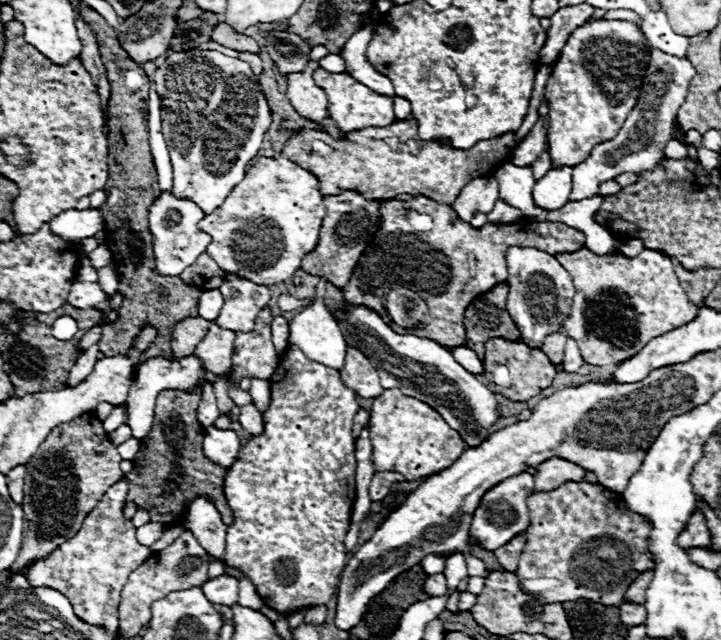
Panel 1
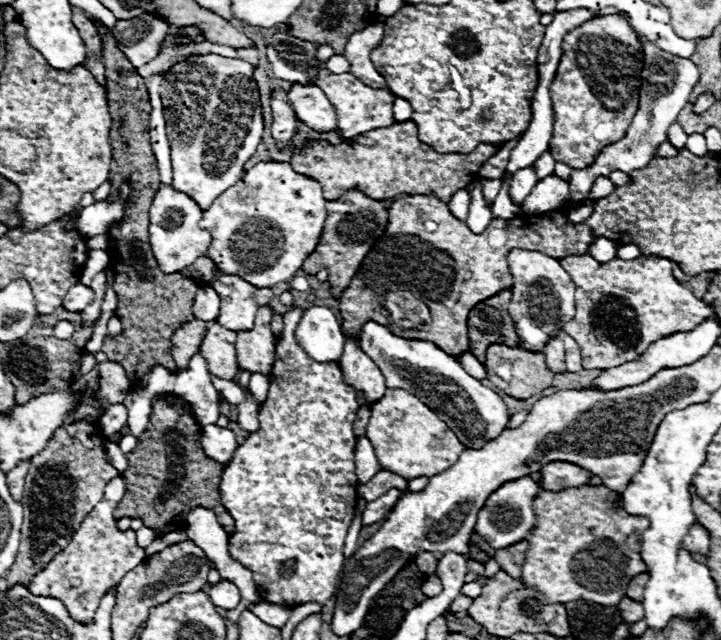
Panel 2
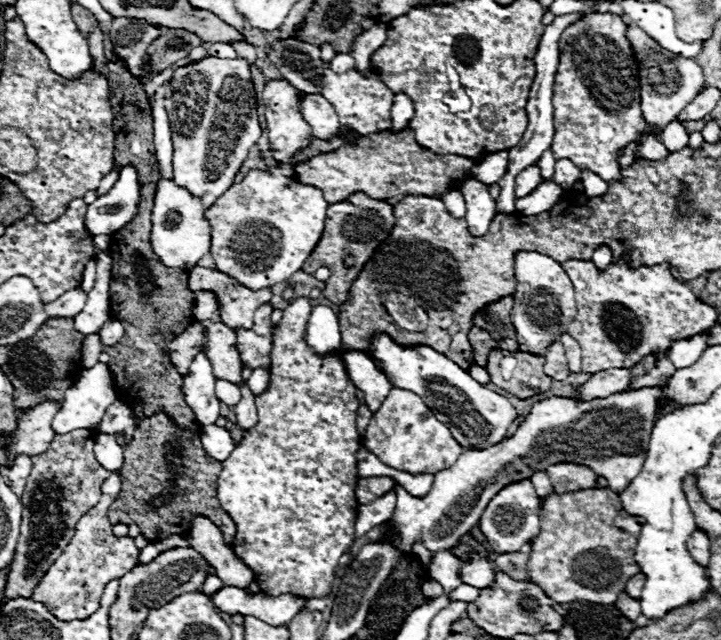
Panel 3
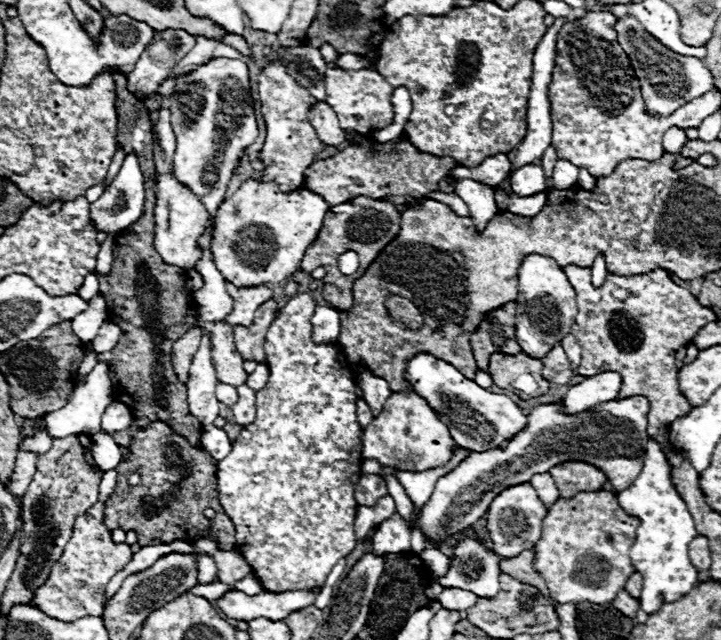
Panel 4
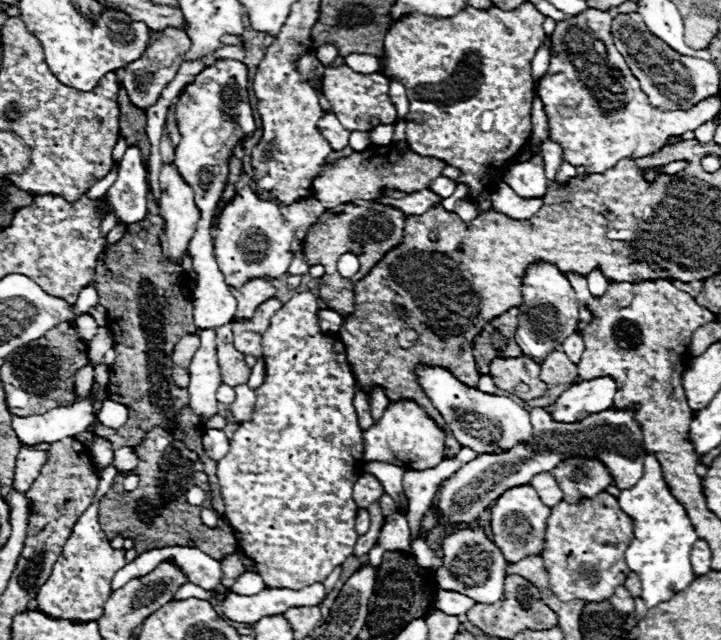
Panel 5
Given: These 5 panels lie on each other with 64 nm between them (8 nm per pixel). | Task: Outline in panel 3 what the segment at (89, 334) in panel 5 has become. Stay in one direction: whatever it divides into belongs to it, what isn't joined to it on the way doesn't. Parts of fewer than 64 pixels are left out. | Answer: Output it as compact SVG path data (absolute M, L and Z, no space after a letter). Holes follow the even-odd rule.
M108 250L98 252L98 268L96 268L96 282L94 288L88 294L86 308L74 318L76 330L88 334L94 334L102 328L102 324L110 318L108 316L108 284L110 284L110 270L112 260Z

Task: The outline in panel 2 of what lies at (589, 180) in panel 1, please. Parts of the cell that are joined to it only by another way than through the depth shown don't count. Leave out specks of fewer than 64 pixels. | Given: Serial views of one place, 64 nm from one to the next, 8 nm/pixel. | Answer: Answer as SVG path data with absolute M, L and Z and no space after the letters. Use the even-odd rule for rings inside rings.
M638 36L638 38L642 40L644 56L648 56L648 60L646 60L648 68L644 68L644 72L652 72L646 78L642 78L638 112L634 114L634 120L630 122L624 138L620 138L614 144L604 146L602 152L598 154L598 158L594 160L594 164L574 170L574 176L570 176L570 200L586 200L590 194L590 188L598 176L608 177L610 172L614 170L629 173L633 170L646 168L650 164L650 160L656 158L658 146L668 140L670 124L676 122L676 116L686 106L688 96L700 78L700 72L692 60L662 52L658 46L646 42L644 36ZM654 72L668 72L668 74L654 74Z

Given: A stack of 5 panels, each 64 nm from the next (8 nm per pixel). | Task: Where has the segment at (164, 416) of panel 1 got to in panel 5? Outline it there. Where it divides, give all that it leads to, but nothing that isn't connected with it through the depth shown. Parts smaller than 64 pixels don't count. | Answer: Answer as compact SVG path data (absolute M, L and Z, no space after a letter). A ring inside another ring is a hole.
M154 426L150 432L146 432L144 440L134 448L134 454L140 460L138 466L134 468L134 474L140 476L138 488L132 492L124 490L122 488L124 474L120 472L114 480L112 490L100 500L100 524L102 530L108 532L110 540L114 536L132 538L136 554L170 544L186 544L190 548L202 548L206 554L220 560L224 554L236 550L234 532L224 530L230 528L226 518L218 518L216 528L208 528L200 520L200 512L204 508L212 508L212 498L204 464L196 452L188 450L188 446L182 440L176 440L162 426ZM190 486L198 486L206 492L206 500L200 506L188 504L186 490Z

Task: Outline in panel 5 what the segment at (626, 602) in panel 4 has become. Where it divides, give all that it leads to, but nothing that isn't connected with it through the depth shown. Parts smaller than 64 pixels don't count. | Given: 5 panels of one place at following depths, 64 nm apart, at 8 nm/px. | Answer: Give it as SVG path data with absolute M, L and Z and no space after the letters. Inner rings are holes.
M618 588L618 592L614 592L614 596L610 598L610 604L614 604L614 608L618 608L620 612L626 614L634 614L634 598L630 596L630 592L626 592L626 588Z

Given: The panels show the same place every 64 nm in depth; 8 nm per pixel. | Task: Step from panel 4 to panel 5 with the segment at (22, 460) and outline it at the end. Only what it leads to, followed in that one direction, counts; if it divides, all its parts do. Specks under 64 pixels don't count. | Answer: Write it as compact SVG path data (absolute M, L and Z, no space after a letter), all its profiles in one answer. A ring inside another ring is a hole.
M22 448L18 452L18 460L16 460L14 492L26 492L30 488L30 484L36 480L44 462L46 462L46 452L44 450Z

